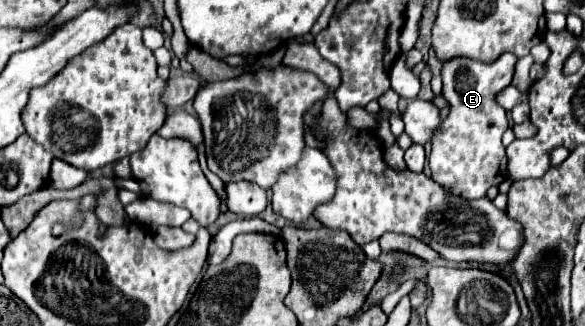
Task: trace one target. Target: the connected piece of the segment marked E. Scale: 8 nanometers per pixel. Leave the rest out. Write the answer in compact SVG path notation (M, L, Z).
M502 54L494 64L484 66L482 62L470 62L468 58L458 58L456 62L448 62L448 66L442 68L442 96L448 102L448 116L442 120L440 130L432 136L432 152L428 158L428 164L432 168L432 180L440 182L442 186L448 186L456 190L462 198L482 198L486 196L490 186L498 186L506 180L506 150L502 146L502 134L508 130L506 110L496 102L496 96L500 90L510 86L514 76L514 64L518 58L514 54Z

